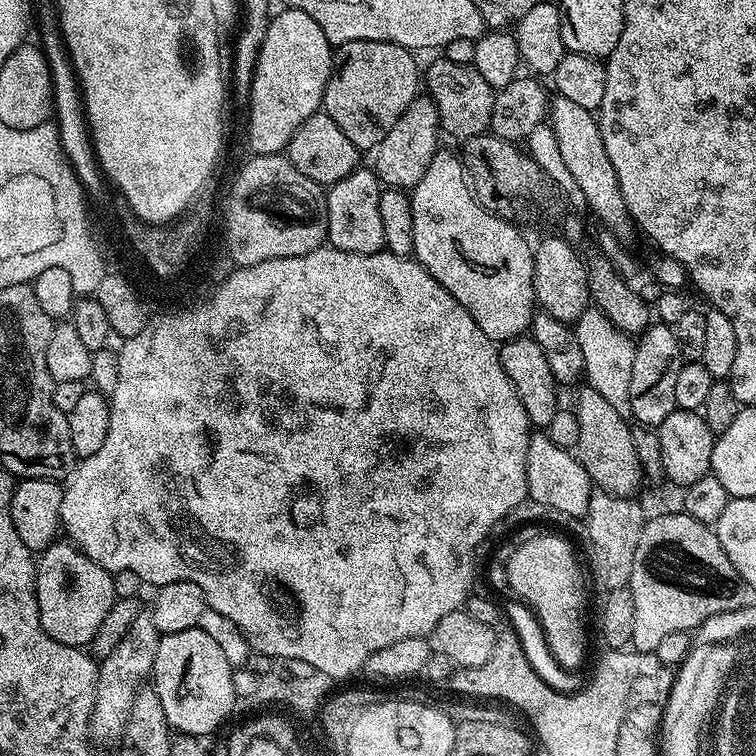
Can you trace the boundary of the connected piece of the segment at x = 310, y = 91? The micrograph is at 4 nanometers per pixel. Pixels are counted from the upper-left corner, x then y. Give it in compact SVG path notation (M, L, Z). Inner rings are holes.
M284 8L269 19L264 32L248 103L248 144L257 156L283 153L290 138L324 102L326 82L332 77L334 46L322 34L322 26L302 10Z

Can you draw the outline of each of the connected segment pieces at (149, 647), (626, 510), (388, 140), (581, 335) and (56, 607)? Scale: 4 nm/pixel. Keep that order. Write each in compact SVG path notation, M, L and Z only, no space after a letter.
M142 614L130 626L126 638L114 646L110 655L99 661L100 673L94 694L94 710L92 711L92 738L97 745L119 745L125 739L124 731L130 714L130 706L134 702L134 694L152 675L152 663L158 654L158 642L162 633L157 630L151 615Z
M597 491L588 507L588 540L592 543L592 576L604 590L623 588L627 585L634 566L634 550L638 550L638 538L644 533L646 513L636 498L612 496Z
M417 96L403 112L403 116L398 118L398 122L387 132L383 142L375 149L374 171L381 183L389 188L412 189L421 180L423 174L426 174L434 154L439 151L438 138L440 139L440 119L437 107L427 96Z
M590 306L586 311L576 319L574 325L578 346L582 346L582 358L586 358L583 379L586 384L602 394L606 401L610 402L614 409L618 410L620 415L631 417L632 407L630 406L630 374L634 374L634 354L636 345L633 337L629 333L620 331L606 314L602 314L595 306Z
M67 539L47 545L36 560L36 597L38 614L46 634L75 648L91 645L94 634L118 599L113 573Z

